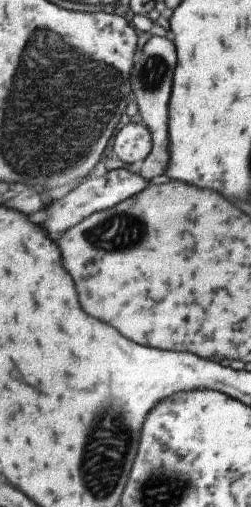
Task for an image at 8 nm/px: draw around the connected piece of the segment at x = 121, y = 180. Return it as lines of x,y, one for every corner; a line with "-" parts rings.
128,168
108,170
106,174
98,177
98,179
84,180
83,183
66,193
61,199
52,200
44,209
48,213
48,219
42,223
42,227
44,227
46,233
64,231
64,229
77,224
92,212
114,207
117,203
136,195
136,193
140,193
146,187
149,187
148,181
142,179
138,173
130,172

